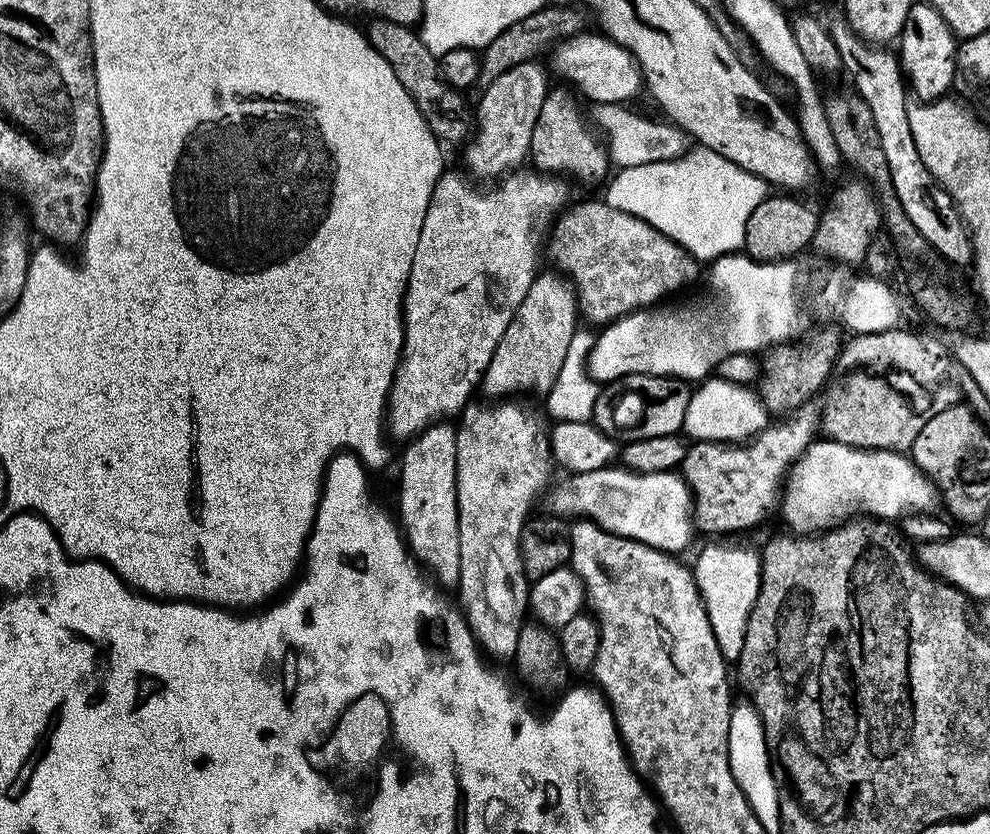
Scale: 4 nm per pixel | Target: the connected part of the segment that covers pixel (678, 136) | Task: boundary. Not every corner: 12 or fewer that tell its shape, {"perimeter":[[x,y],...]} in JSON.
{"perimeter":[[624,104],[591,119],[617,169],[676,160],[688,133]]}

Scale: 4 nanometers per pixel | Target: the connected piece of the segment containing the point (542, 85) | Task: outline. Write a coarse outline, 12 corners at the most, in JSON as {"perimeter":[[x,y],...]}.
{"perimeter":[[539,63],[483,89],[463,167],[491,181],[529,159],[550,87]]}

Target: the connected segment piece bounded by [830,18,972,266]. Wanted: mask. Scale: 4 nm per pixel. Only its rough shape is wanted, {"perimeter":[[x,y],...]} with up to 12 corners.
{"perimeter":[[830,24],[870,106],[890,182],[925,243],[971,265],[972,236],[910,134],[895,51]]}

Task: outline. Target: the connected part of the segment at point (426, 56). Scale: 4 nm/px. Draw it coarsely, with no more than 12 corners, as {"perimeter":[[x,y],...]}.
{"perimeter":[[379,18],[368,43],[445,145],[470,136],[463,95],[409,25]]}

